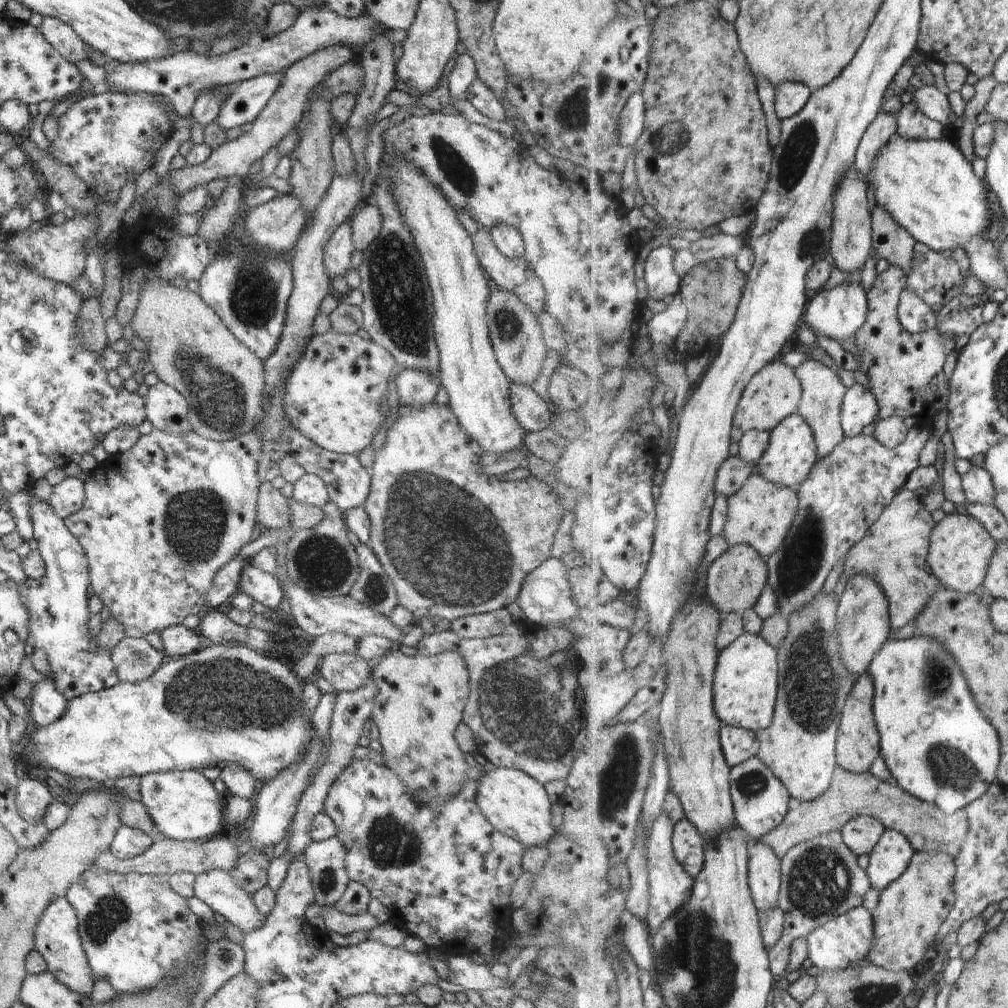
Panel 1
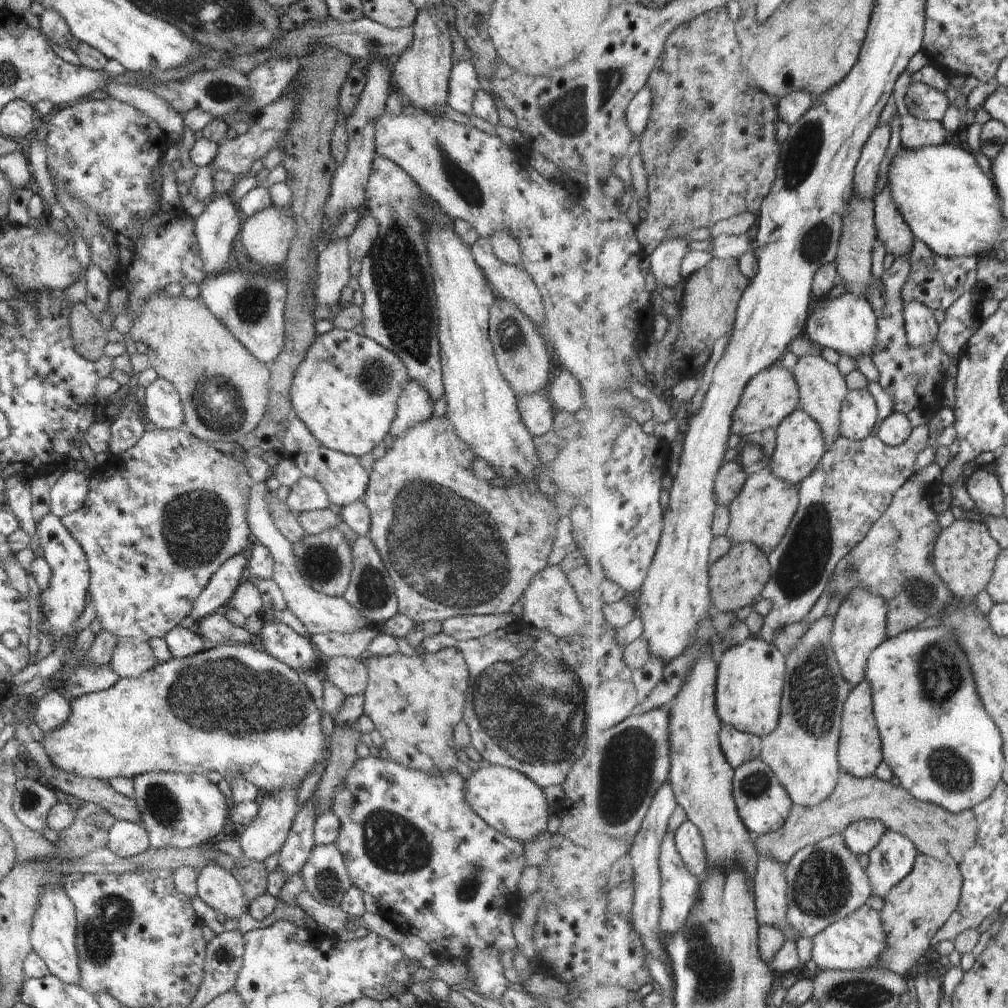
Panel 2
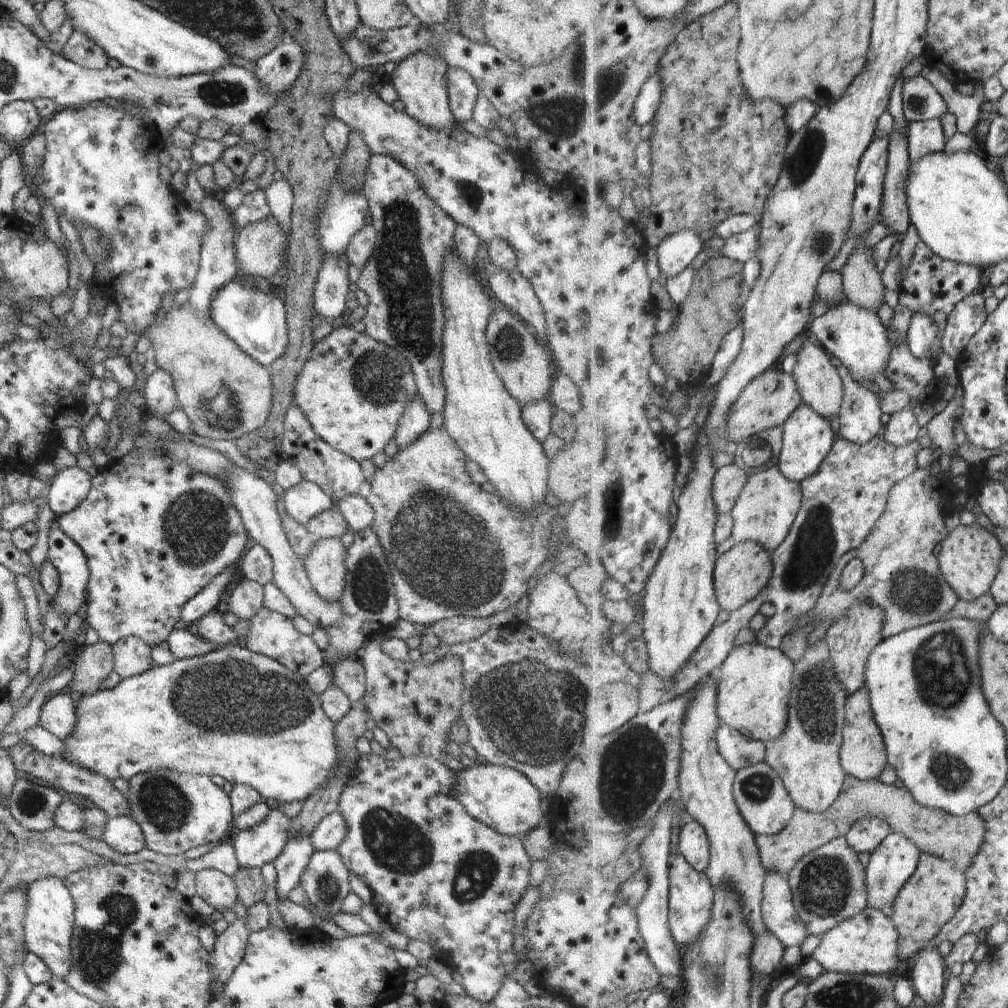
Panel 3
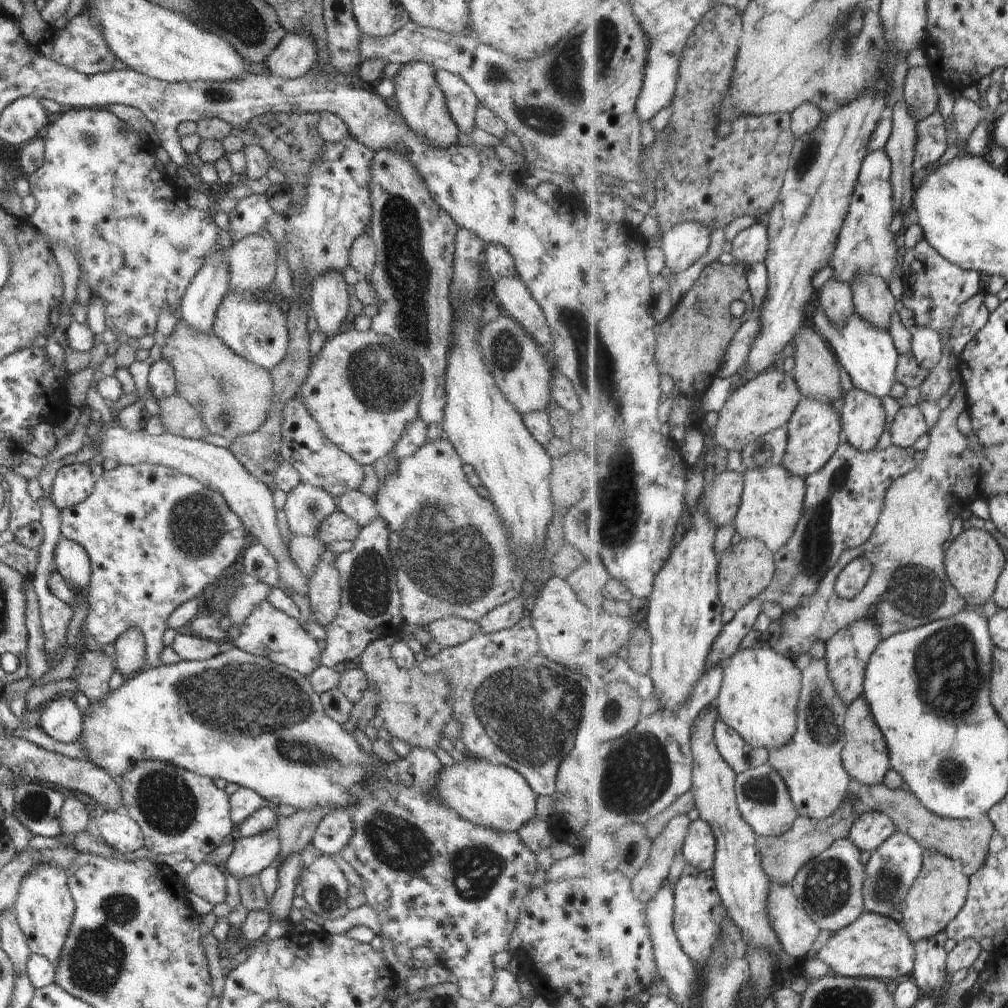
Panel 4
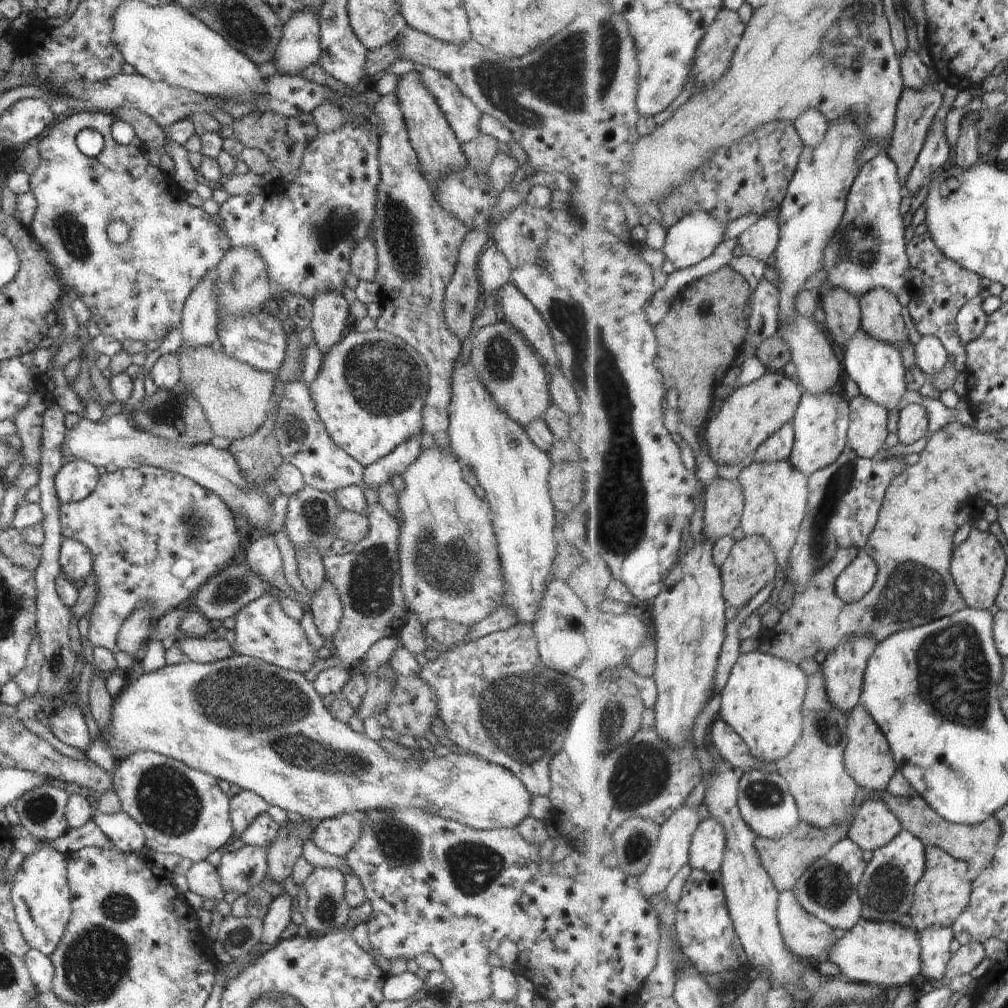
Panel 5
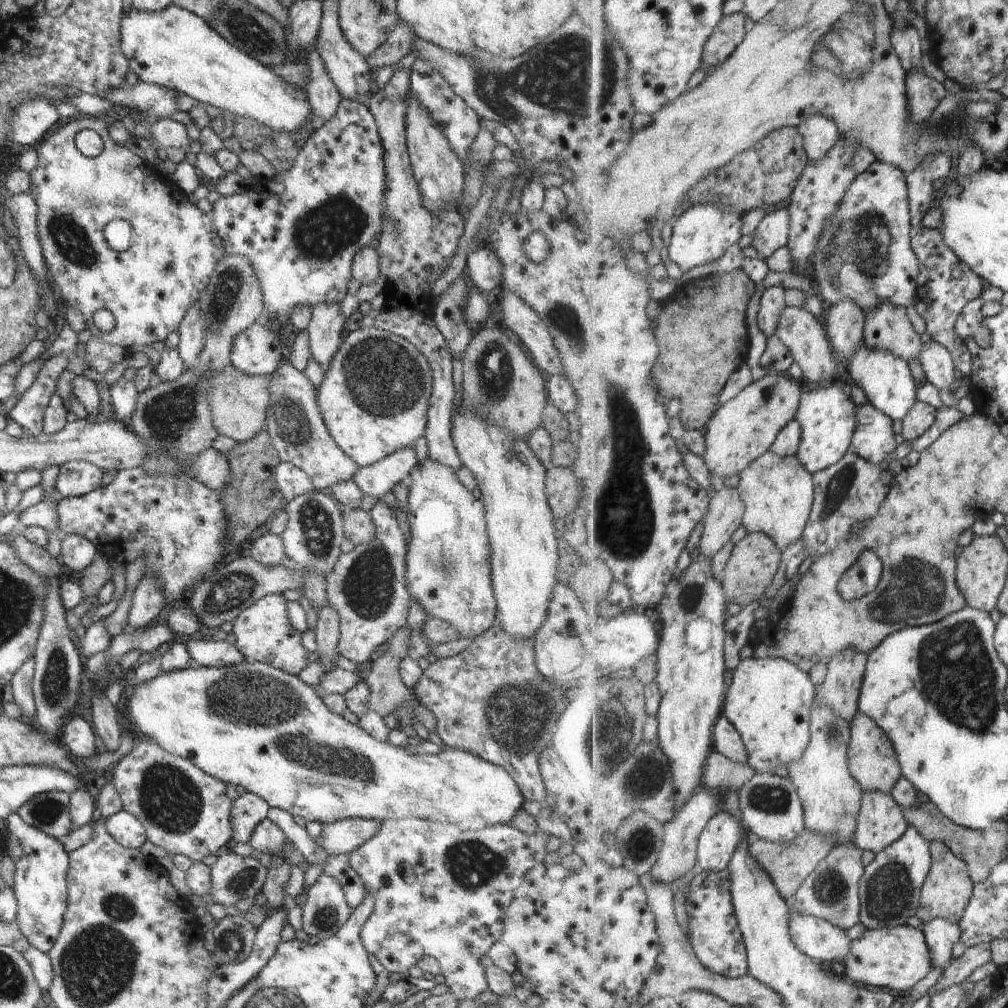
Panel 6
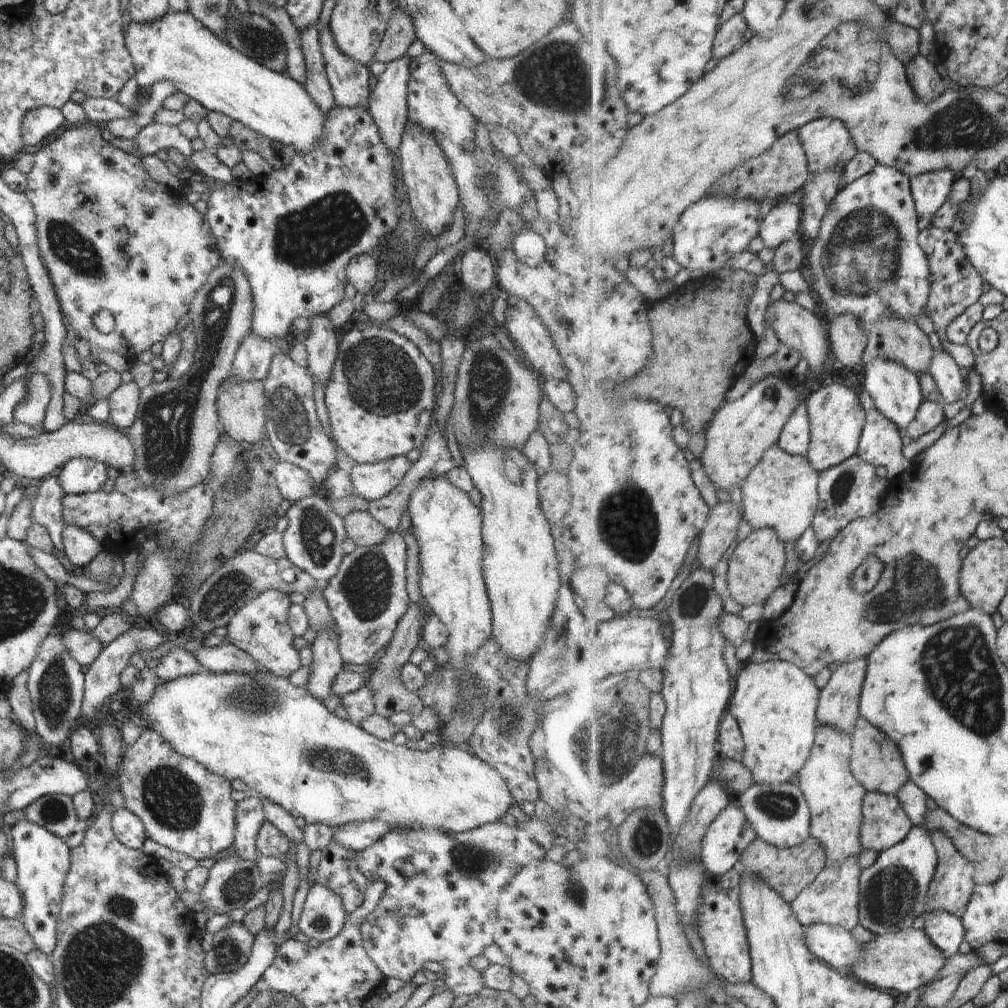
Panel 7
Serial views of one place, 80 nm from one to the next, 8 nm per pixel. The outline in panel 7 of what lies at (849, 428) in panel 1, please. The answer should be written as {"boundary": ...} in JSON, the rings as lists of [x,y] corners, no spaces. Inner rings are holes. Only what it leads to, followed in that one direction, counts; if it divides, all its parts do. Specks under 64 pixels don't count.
{"boundary":[[[878,408],[866,412],[867,425],[859,444],[858,454],[890,478],[911,469],[911,461],[904,456],[899,426],[884,416]]]}

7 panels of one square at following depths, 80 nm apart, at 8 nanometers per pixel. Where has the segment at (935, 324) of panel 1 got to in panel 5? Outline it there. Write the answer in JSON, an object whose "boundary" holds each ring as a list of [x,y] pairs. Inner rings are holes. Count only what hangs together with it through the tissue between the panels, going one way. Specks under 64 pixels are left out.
{"boundary":[[[923,335],[915,344],[916,362],[929,376],[929,380],[934,378],[944,366],[948,364],[950,355],[946,345],[936,335]]]}

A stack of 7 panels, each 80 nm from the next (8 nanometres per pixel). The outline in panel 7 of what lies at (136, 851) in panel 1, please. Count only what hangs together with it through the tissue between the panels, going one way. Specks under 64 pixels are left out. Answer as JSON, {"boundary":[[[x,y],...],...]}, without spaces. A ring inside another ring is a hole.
{"boundary":[[[121,808],[114,812],[111,825],[115,837],[128,848],[140,849],[146,839],[143,822],[132,814],[127,808]]]}

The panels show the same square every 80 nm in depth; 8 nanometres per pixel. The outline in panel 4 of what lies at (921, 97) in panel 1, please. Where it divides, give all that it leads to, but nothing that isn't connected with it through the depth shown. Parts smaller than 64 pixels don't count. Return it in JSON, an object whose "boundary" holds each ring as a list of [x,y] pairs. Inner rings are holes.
{"boundary":[[[913,67],[908,70],[904,93],[909,101],[910,112],[919,121],[940,110],[940,94],[936,86],[936,72],[926,67]]]}

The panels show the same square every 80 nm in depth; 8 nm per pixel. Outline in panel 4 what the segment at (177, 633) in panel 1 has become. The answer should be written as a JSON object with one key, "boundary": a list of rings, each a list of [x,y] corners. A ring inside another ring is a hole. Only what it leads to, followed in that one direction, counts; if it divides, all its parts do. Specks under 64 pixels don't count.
{"boundary":[[[178,633],[171,647],[182,661],[203,661],[224,652],[226,643],[214,642],[199,636]]]}

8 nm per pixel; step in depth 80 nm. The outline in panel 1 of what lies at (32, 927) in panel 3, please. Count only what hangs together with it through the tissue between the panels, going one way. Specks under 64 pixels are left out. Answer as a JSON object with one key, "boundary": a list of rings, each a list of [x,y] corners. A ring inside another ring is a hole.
{"boundary":[[[65,896],[54,899],[40,916],[35,928],[35,949],[44,957],[47,971],[58,982],[67,986],[76,995],[92,1000],[90,995],[94,982],[93,974],[78,932],[76,911]]]}

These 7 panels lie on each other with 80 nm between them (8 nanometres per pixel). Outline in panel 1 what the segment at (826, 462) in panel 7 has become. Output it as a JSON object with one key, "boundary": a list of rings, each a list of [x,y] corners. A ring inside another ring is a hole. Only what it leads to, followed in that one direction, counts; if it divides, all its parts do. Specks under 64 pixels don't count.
{"boundary":[[[798,412],[789,416],[784,423],[777,426],[771,433],[772,438],[768,450],[762,457],[757,470],[777,485],[786,485],[798,489],[813,474],[813,468],[820,460],[814,429],[810,426],[806,417]]]}

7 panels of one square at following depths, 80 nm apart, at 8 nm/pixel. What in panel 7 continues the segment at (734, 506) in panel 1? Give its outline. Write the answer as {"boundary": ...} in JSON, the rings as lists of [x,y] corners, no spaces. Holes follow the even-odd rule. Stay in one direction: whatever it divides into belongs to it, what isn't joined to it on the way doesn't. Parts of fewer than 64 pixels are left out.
{"boundary":[[[779,444],[772,447],[741,486],[744,518],[754,530],[775,528],[784,544],[800,540],[813,526],[821,506],[820,479],[821,472],[807,456],[786,452]]]}

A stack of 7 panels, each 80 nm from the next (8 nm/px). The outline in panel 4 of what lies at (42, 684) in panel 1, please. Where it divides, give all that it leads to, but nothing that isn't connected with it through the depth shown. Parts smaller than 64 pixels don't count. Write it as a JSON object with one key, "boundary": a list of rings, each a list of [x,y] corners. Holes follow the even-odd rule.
{"boundary":[[[58,695],[41,708],[39,726],[54,740],[61,743],[76,743],[83,731],[83,714],[72,696]]]}

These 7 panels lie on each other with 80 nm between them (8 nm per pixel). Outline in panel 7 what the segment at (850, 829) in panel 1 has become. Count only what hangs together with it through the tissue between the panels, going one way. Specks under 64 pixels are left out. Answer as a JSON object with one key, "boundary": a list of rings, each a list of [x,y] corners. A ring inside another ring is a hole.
{"boundary":[[[869,791],[864,811],[863,847],[880,854],[906,840],[915,827],[898,795]]]}

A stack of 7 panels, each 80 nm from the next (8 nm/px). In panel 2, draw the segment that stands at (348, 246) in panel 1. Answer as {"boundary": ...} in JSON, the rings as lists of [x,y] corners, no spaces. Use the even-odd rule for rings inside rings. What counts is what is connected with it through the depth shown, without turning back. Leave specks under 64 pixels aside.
{"boundary":[[[332,239],[322,246],[317,256],[317,280],[314,296],[320,304],[341,302],[340,291],[350,280],[351,256],[346,239]]]}

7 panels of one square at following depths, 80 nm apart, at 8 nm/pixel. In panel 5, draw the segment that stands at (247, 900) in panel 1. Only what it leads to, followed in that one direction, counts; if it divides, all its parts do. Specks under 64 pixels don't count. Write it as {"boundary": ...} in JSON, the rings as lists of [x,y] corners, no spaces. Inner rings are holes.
{"boundary":[[[208,861],[194,863],[185,877],[189,890],[205,898],[208,905],[224,898],[225,890],[217,868]]]}

